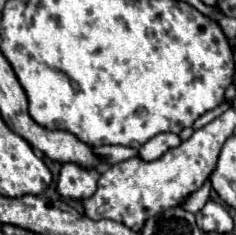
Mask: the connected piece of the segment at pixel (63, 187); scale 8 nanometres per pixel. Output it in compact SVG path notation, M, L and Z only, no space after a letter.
M64 163L58 179L58 193L68 199L86 199L96 191L96 181L100 179L100 171L96 167L86 169L76 163Z

